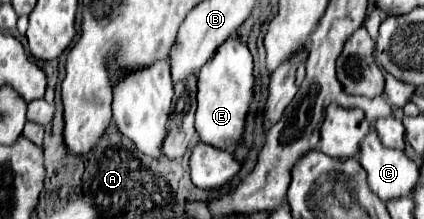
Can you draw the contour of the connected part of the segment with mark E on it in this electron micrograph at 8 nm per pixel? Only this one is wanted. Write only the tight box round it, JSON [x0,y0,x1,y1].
[196,37,252,149]

